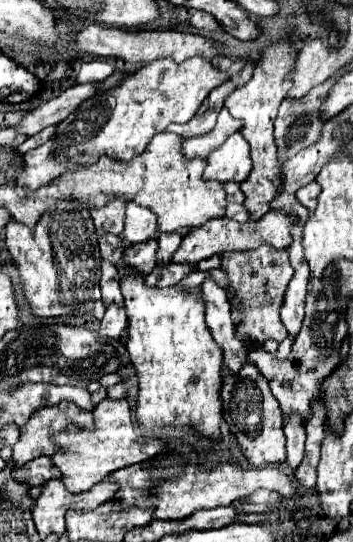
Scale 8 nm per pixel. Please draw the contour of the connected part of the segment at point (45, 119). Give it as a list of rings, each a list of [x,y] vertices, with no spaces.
[[[96,83],[74,85],[74,87],[66,89],[64,93],[60,93],[58,97],[54,97],[42,105],[38,105],[36,109],[28,111],[20,119],[20,123],[16,125],[16,131],[26,135],[26,137],[36,135],[40,129],[64,121],[70,113],[74,113],[78,109],[78,105],[82,105],[82,101],[92,99],[96,93],[98,93]]]

